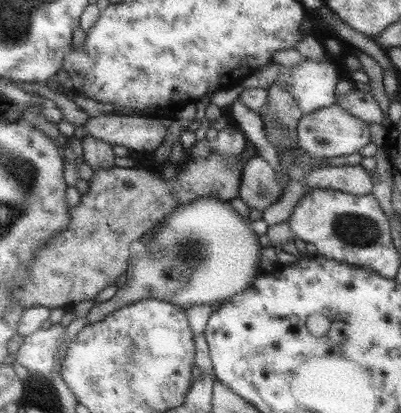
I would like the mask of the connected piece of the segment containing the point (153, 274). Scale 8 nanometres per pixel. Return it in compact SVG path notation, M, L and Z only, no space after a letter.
M206 195L178 204L162 226L155 227L153 240L135 246L125 272L126 284L111 299L90 309L88 323L140 299L163 300L185 309L194 304L221 305L246 290L261 273L258 236L250 220L244 220L227 200Z

